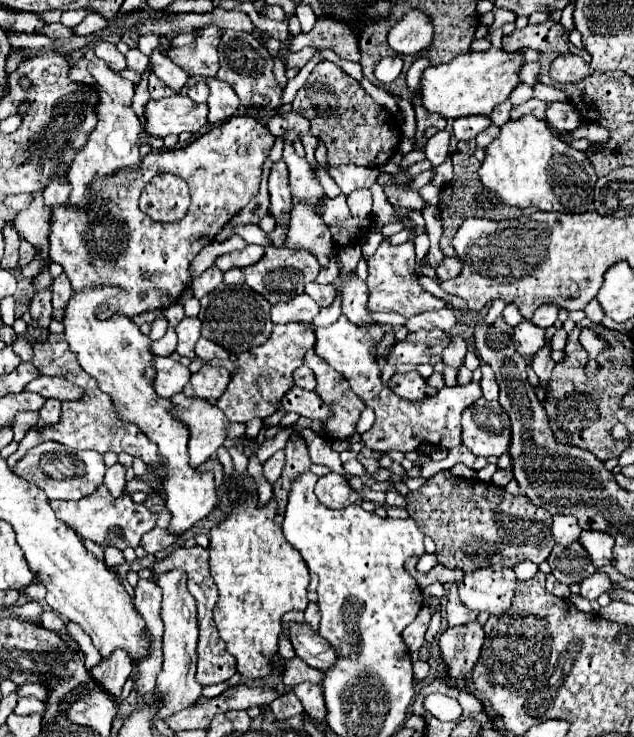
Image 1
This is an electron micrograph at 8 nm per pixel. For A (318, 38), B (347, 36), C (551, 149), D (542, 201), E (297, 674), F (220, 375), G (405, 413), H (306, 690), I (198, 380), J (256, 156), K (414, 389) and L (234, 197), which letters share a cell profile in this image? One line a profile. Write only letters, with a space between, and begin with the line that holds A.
A B
C D
E
F I
G
H
J L
K

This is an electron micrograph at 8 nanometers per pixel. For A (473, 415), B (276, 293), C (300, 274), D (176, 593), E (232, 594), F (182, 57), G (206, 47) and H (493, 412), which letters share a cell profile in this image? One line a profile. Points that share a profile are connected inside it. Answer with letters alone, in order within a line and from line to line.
A H
B C
D
E
F G

